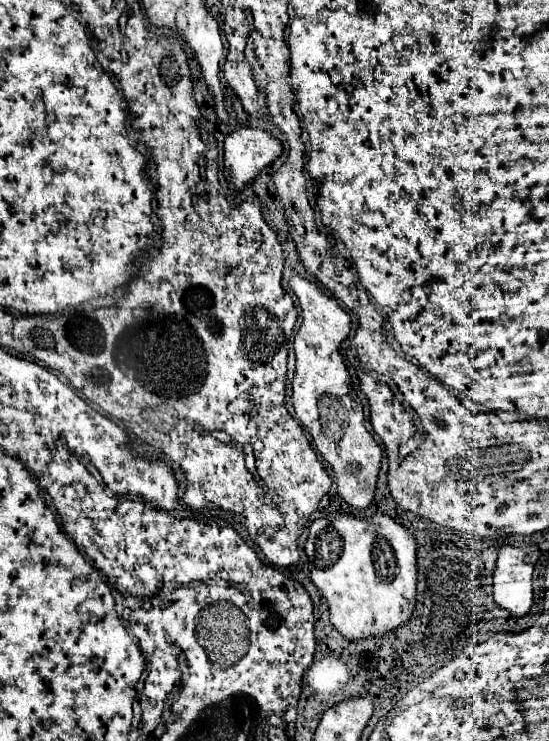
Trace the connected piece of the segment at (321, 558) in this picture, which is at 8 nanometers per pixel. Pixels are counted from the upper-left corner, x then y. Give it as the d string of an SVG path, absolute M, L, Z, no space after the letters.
M332 513L316 519L304 551L312 563L310 581L326 599L330 621L344 639L382 637L412 617L418 573L416 539L392 517L376 513L370 519L358 519Z

